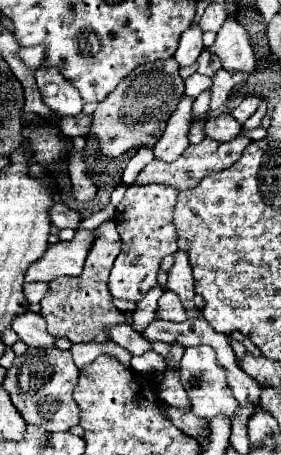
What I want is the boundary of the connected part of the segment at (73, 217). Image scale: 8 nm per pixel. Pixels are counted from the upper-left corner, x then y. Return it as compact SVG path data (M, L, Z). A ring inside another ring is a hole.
M54 204L48 210L48 216L50 216L50 222L58 228L76 228L78 222L82 220L82 216L76 210L70 210L64 204Z

